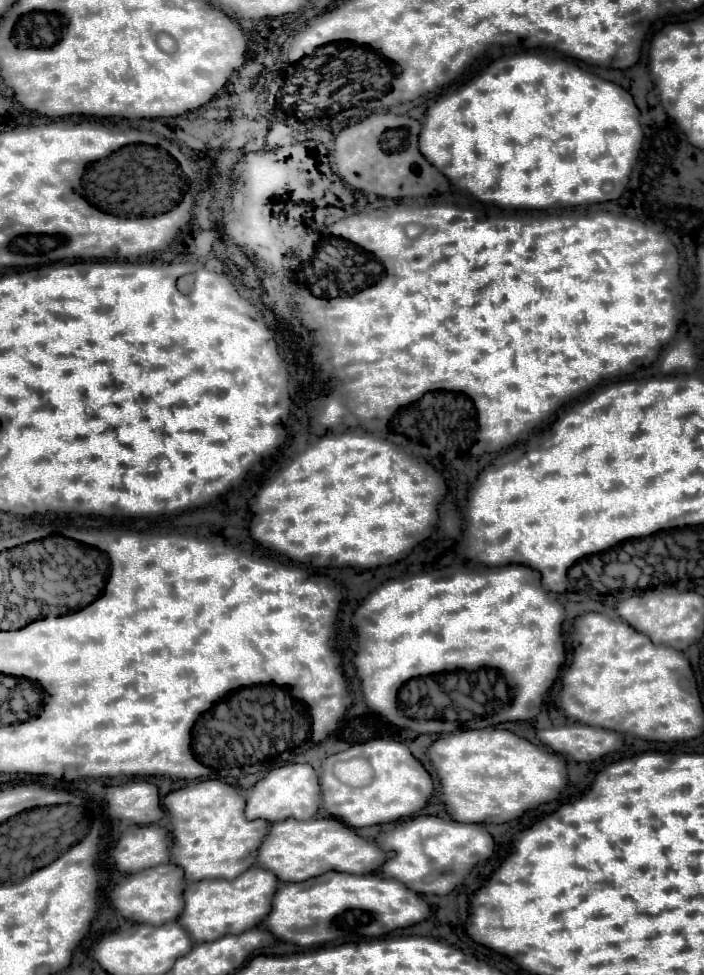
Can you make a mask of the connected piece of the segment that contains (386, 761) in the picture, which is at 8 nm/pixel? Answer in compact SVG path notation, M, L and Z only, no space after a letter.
M374 739L364 745L356 745L348 749L350 757L364 755L374 769L374 781L368 787L346 787L338 783L326 769L320 773L320 785L322 785L322 807L336 819L342 819L348 827L370 827L370 825L382 825L392 823L404 817L410 817L412 813L424 809L428 801L434 795L434 781L430 773L424 769L422 761L412 755L412 751L392 739Z

